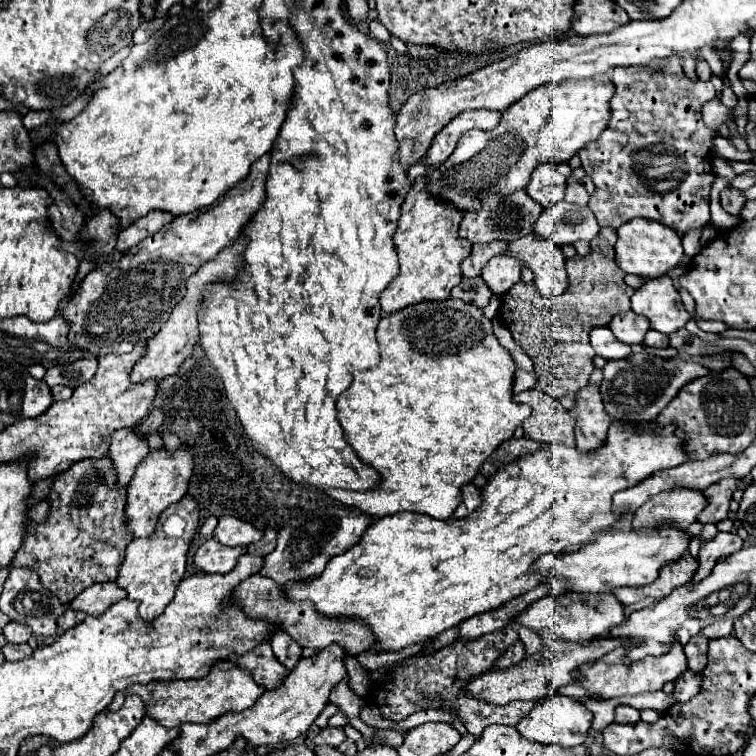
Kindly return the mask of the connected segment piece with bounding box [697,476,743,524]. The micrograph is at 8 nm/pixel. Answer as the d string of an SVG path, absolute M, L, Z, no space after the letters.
M729 476L723 478L719 482L715 482L713 486L709 486L707 490L703 490L705 498L707 498L707 506L701 510L701 514L697 516L697 522L707 524L707 522L721 522L727 518L729 514L729 502L731 502L731 494L743 486L743 478L737 476Z

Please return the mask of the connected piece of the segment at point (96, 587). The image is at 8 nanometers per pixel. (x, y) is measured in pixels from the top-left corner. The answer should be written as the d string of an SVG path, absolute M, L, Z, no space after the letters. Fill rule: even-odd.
M105 582L105 584L93 584L85 588L81 594L77 594L69 608L71 610L81 610L89 616L101 616L111 604L123 600L127 594L115 582Z

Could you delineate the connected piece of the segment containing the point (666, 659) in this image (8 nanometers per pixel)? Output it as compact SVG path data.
M627 646L617 647L603 657L584 664L573 672L575 684L589 690L593 696L599 696L601 700L617 698L625 694L645 694L645 692L657 692L663 688L665 682L675 682L681 672L687 670L687 660L681 646L673 646L673 650L659 658L645 658L641 662L633 662L625 656Z

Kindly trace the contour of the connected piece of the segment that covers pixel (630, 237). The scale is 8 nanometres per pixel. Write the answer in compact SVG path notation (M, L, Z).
M633 218L631 222L625 222L617 230L615 260L619 268L625 270L627 274L659 278L665 276L669 270L673 270L681 262L681 258L683 258L683 246L679 234L661 222L653 222L647 218Z

